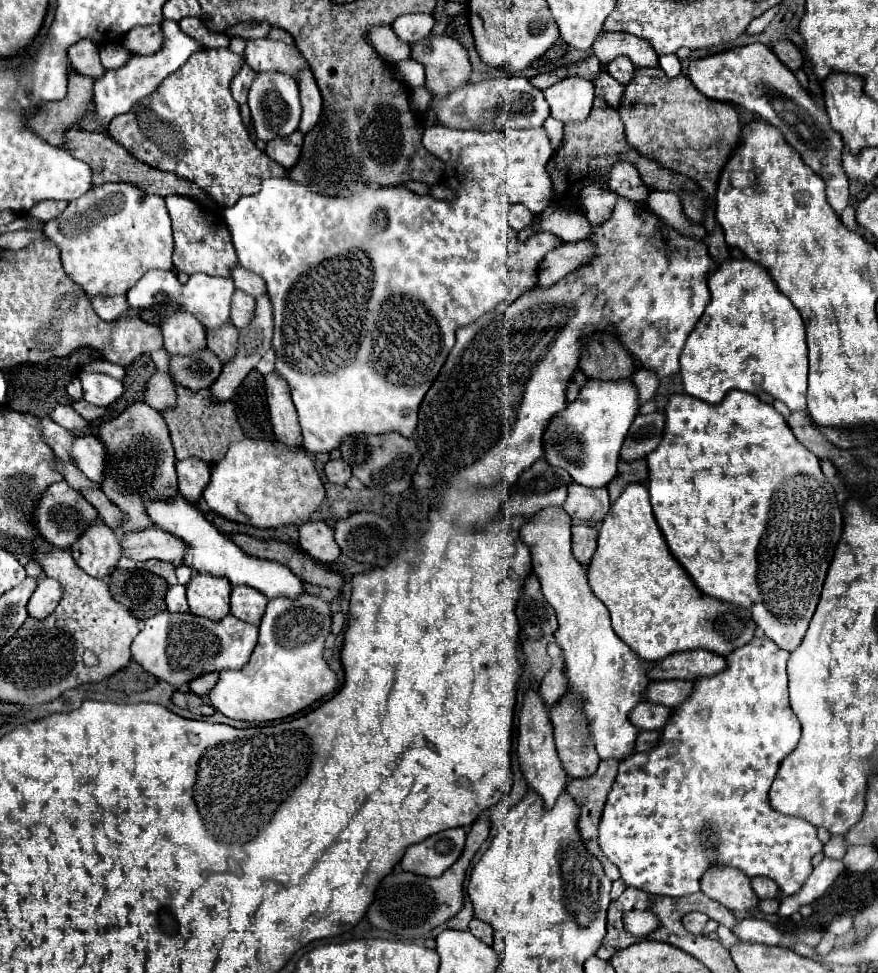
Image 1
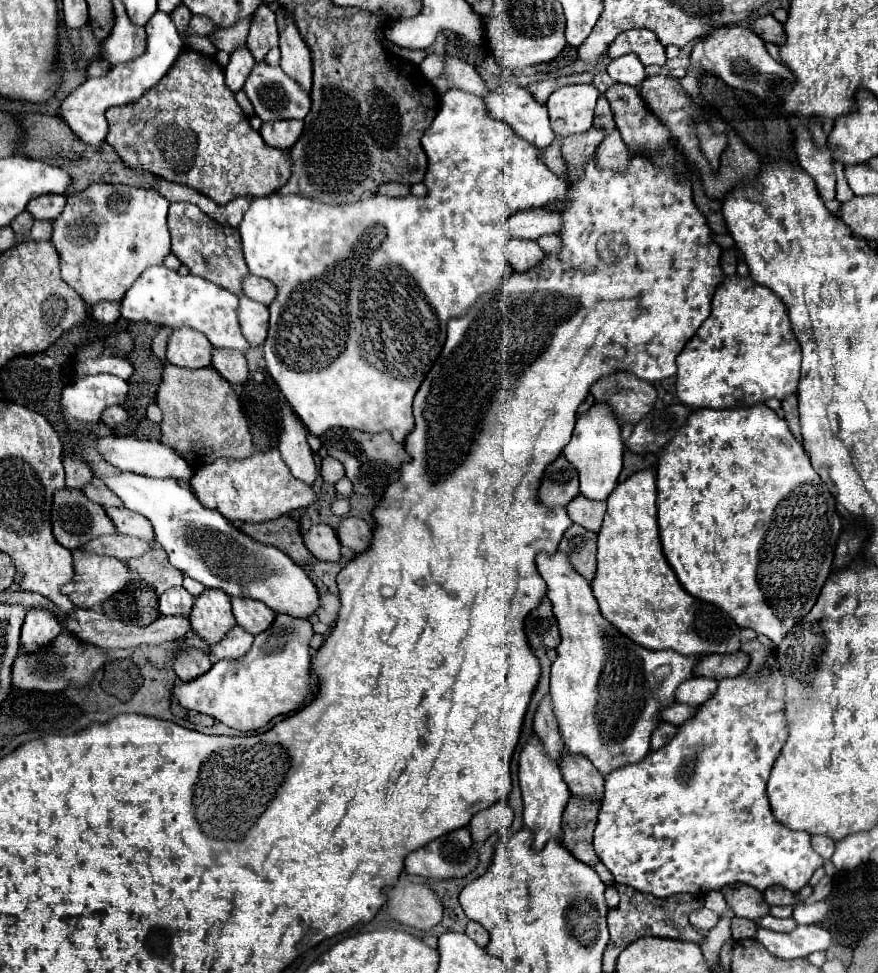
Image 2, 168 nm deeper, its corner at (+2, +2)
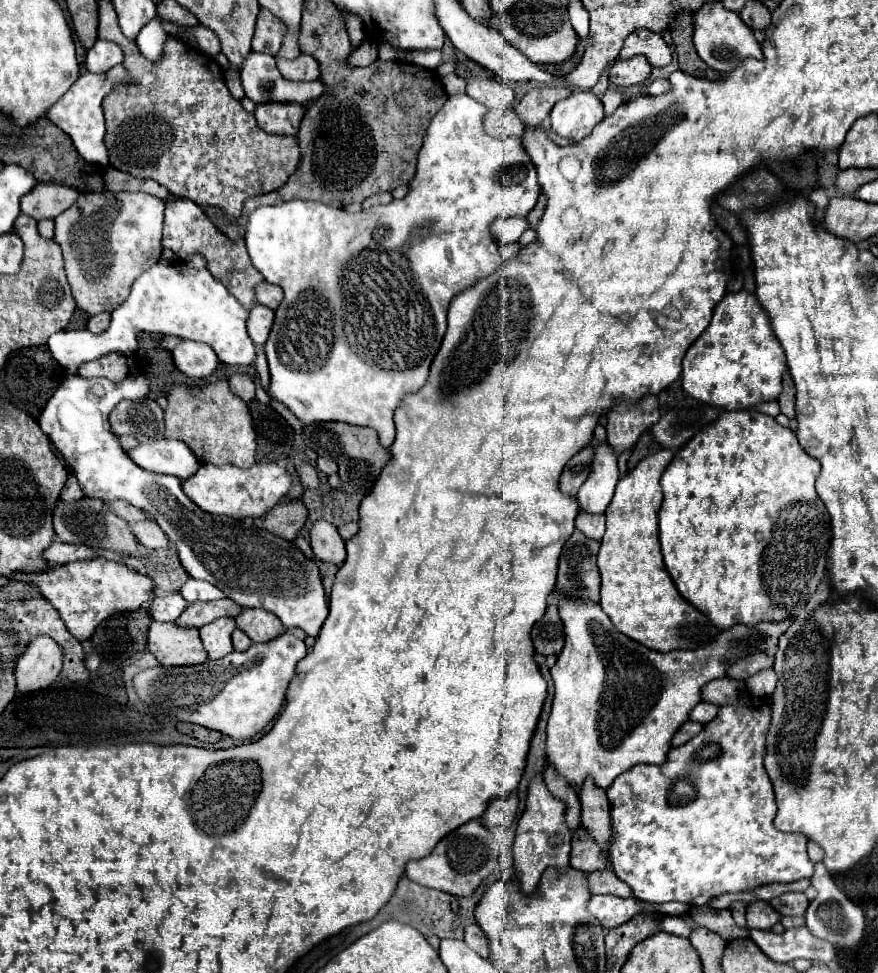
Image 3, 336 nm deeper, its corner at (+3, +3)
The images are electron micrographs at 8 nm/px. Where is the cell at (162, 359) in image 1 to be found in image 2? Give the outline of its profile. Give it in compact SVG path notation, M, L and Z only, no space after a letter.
M165 362L163 380L157 388L157 406L163 412L161 442L183 456L193 470L219 458L245 458L253 452L247 420L227 380L215 368L177 368Z

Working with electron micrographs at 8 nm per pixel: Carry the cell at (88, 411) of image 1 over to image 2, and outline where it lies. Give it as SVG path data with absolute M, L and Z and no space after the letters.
M109 406L103 410L101 414L101 420L107 424L107 426L117 426L117 424L123 424L127 420L129 412L123 410L121 406Z

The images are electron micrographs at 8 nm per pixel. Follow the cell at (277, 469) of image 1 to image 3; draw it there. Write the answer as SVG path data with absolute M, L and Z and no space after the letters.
M256 463L252 469L240 469L234 465L200 465L200 469L188 481L182 481L182 491L200 509L212 515L228 515L234 519L262 517L280 501L282 495L288 493L288 489L290 475L276 463Z

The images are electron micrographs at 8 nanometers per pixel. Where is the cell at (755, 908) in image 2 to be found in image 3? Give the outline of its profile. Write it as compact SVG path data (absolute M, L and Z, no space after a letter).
M752 901L746 911L748 929L772 929L780 921L780 915L766 901Z

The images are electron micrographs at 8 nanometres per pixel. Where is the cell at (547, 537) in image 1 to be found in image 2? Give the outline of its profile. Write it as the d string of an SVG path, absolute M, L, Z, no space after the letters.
M539 552L537 558L537 570L541 578L547 584L547 598L553 604L553 614L559 624L561 642L555 648L557 658L551 666L551 700L553 700L553 712L559 722L559 730L565 742L565 748L571 754L583 754L587 756L593 766L607 776L615 768L621 768L625 764L633 764L645 758L649 752L649 736L653 728L659 724L657 712L661 708L667 708L673 702L675 688L691 678L693 666L697 662L697 656L681 656L673 650L645 650L643 646L637 646L621 632L615 632L613 626L601 616L599 604L591 592L591 584L585 582L585 578L575 572L569 556L563 552L545 554Z

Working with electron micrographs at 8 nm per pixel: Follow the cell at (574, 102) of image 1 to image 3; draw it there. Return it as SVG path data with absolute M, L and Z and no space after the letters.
M574 91L564 101L556 103L550 113L550 125L568 141L580 141L588 137L596 123L604 119L602 101L592 91Z

